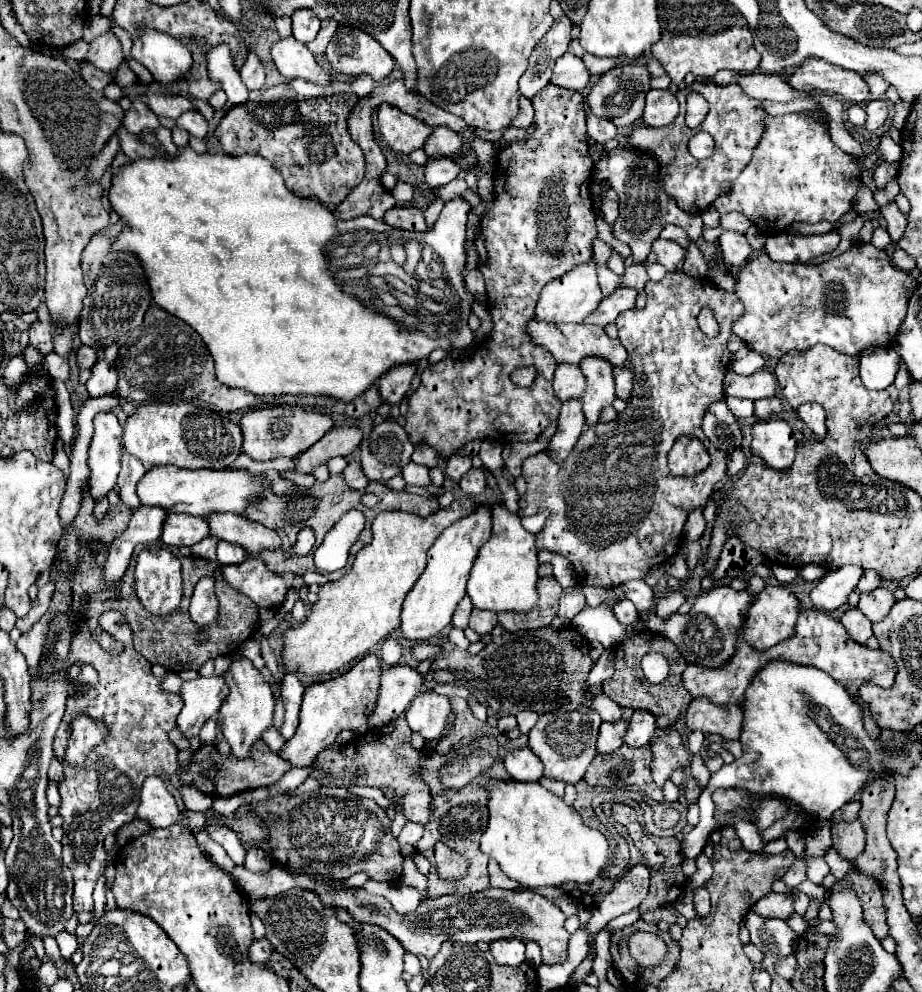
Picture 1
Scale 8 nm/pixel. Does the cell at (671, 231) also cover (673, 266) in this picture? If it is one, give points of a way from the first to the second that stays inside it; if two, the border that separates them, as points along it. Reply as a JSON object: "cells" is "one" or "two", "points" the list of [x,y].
{"cells":"two","points":[[660,237],[672,242],[677,242],[681,247],[683,247],[683,249],[686,250]]}

